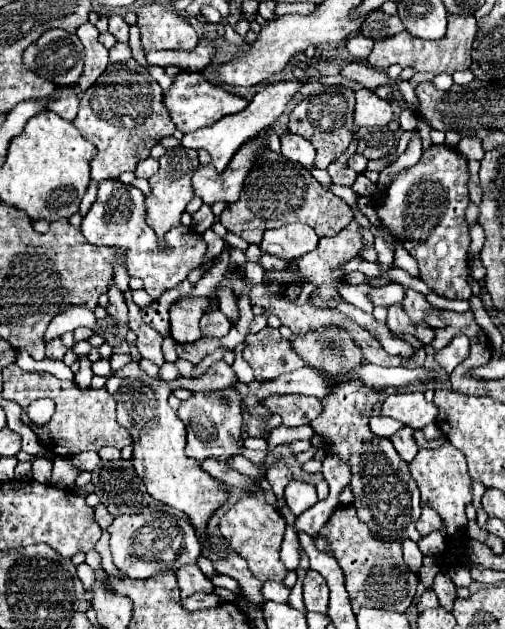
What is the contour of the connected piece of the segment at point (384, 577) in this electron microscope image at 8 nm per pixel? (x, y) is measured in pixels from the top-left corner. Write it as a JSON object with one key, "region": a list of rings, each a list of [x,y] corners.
{"region":[[[351,504],[337,506],[337,510],[329,518],[329,522],[321,528],[319,534],[329,538],[331,542],[331,550],[345,576],[345,588],[349,592],[353,610],[359,610],[361,606],[369,604],[373,608],[405,612],[411,606],[419,578],[413,572],[405,570],[401,544],[397,542],[385,544],[377,540],[369,532],[369,528],[363,522],[359,522],[355,508]]]}

